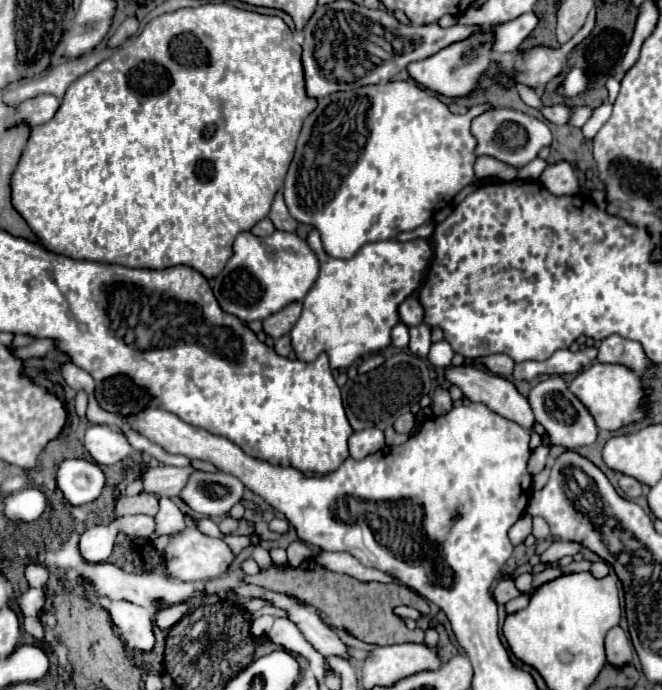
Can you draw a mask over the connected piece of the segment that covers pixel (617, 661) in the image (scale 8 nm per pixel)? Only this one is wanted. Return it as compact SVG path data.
M613 627L605 639L607 663L611 667L625 667L633 659L633 645L621 627Z

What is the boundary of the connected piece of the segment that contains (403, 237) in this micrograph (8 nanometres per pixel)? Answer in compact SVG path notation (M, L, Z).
M425 223L425 225L421 225L421 227L417 227L417 229L413 229L413 231L407 231L407 233L401 233L401 235L397 235L397 239L399 241L411 241L411 239L417 239L417 237L423 237L423 239L427 239L431 233L433 233L433 223L429 225L429 223Z

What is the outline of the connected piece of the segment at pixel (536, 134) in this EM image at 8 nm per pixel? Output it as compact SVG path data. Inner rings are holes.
M491 109L481 113L473 119L471 133L477 139L477 155L489 155L513 167L527 165L537 157L541 147L551 143L551 131L543 121L515 109Z

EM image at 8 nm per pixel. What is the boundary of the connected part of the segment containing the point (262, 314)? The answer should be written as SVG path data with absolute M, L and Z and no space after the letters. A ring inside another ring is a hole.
M275 231L269 237L239 233L233 245L233 257L227 261L221 275L211 279L211 289L225 313L233 313L241 321L265 319L281 307L303 301L319 275L319 259L305 239L297 233ZM273 249L273 253L269 251Z

